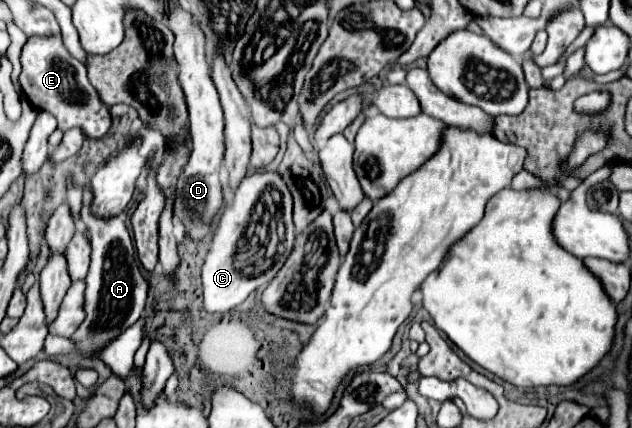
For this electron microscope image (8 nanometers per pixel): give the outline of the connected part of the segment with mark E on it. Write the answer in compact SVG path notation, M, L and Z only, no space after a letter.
M60 35L30 37L22 47L22 73L20 87L26 99L40 111L48 111L56 117L58 129L68 131L72 127L82 129L88 139L102 139L112 127L110 107L104 105L98 91L92 87L86 65L74 59L62 43Z

